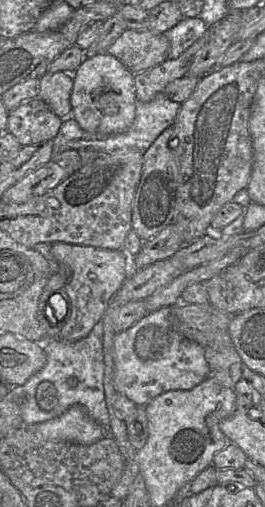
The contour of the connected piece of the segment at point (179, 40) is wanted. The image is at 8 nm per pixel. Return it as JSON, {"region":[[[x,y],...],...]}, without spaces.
{"region":[[[198,16],[183,18],[173,28],[163,34],[167,37],[170,47],[168,59],[176,59],[198,39],[200,39],[209,26]]]}

